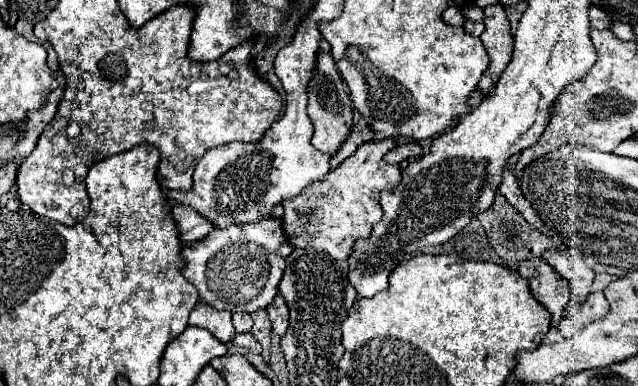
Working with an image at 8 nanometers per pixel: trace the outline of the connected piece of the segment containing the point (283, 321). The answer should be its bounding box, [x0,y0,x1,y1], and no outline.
[267,295,289,335]

